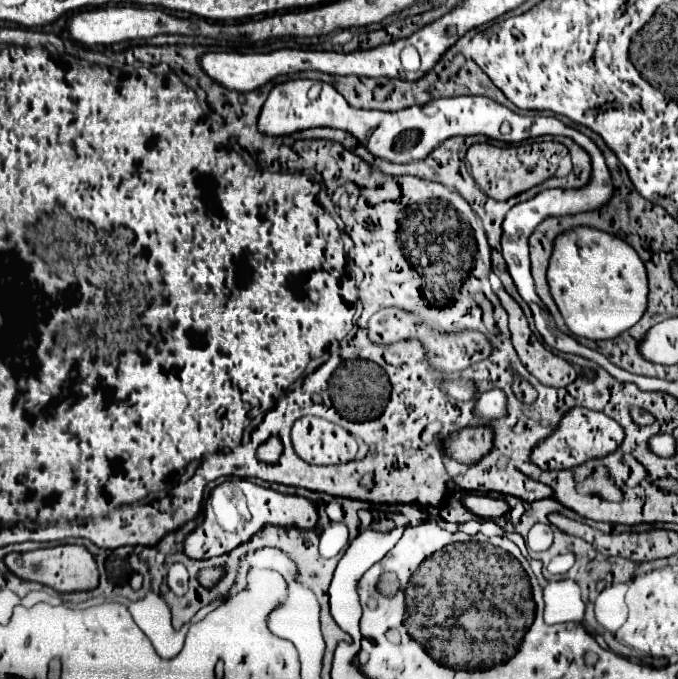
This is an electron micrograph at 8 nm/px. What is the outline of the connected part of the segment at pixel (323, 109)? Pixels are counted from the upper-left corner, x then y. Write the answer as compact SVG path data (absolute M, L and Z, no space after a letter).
M300 78L276 84L258 118L258 130L270 136L286 136L316 126L340 128L354 134L362 144L368 144L368 150L374 156L384 158L388 162L406 164L414 160L424 160L434 148L438 148L444 140L452 136L484 134L492 140L502 140L500 124L502 120L508 118L508 110L486 96L440 98L424 106L404 108L400 112L356 110L344 100L344 96L332 84L324 84L320 96L316 100L310 100L308 90L312 88L312 84L314 84L312 80L300 80Z

